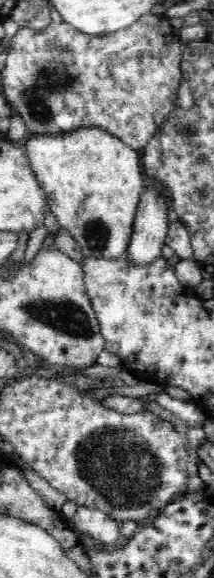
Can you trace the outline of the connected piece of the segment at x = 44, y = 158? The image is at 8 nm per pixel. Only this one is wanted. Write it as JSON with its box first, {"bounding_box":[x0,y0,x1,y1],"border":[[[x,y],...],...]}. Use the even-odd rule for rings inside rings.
{"bounding_box":[27,127,143,259],"border":[[[99,127],[77,129],[71,135],[33,135],[27,139],[29,165],[41,185],[47,209],[57,217],[61,229],[69,231],[79,241],[81,255],[85,259],[121,259],[131,249],[133,225],[139,209],[143,187],[143,167],[139,163],[137,151],[125,145],[121,139],[101,131]]]}

